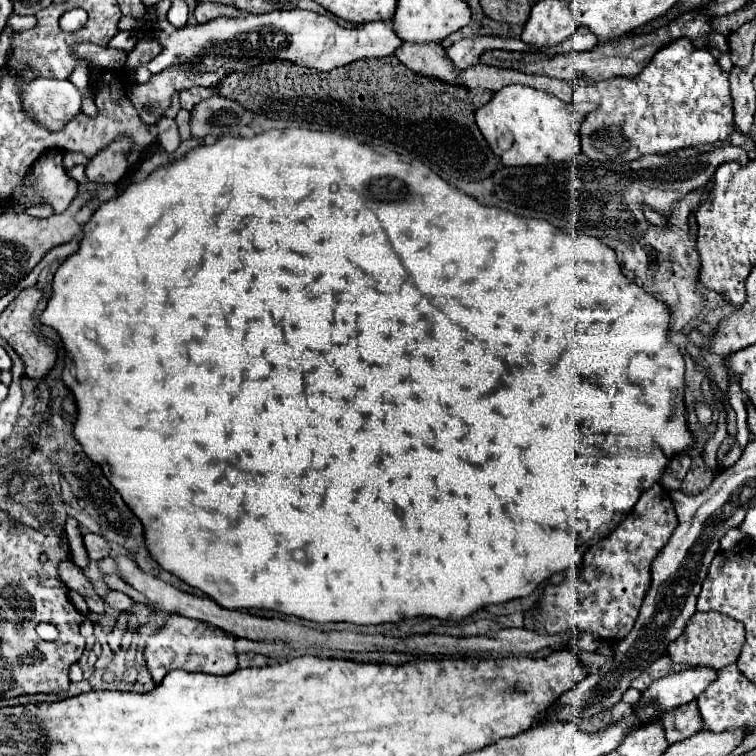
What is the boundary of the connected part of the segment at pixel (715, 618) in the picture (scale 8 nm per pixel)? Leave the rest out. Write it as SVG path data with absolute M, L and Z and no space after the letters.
M695 613L691 621L687 623L687 629L683 631L683 637L679 641L673 641L667 649L669 657L677 665L687 667L709 667L709 669L723 669L731 663L737 663L741 655L741 647L745 643L745 629L739 621L723 617L719 613Z

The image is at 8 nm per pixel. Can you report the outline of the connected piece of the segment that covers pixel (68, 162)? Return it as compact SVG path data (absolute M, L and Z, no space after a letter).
M65 152L63 157L63 164L67 170L78 164L87 165L88 161L82 153Z

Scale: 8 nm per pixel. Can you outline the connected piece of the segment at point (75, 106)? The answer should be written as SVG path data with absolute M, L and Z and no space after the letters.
M39 77L39 79L23 85L23 107L43 127L61 129L69 121L69 117L75 117L75 113L81 111L81 93L77 91L77 87L71 81Z

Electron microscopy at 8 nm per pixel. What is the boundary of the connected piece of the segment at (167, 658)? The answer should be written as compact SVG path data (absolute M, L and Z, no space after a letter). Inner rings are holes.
M169 615L161 623L161 627L157 627L149 635L143 657L145 657L145 665L147 665L155 683L161 683L163 677L171 669L201 671L201 673L211 673L211 675L229 675L229 673L237 671L235 641L237 641L237 637L233 633L217 629L211 623L187 619L187 617L181 617L181 615ZM197 627L207 627L207 629L199 631Z

